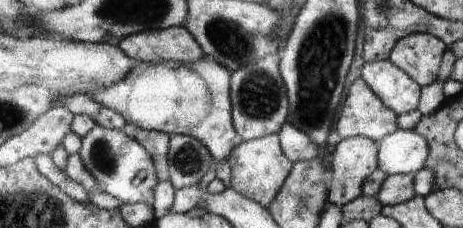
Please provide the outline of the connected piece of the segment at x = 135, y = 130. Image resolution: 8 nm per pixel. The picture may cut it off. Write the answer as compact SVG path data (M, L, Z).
M134 125L126 128L124 132L135 138L152 155L160 182L169 181L168 155L172 136Z

